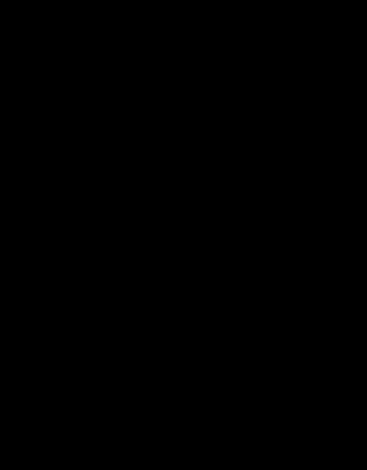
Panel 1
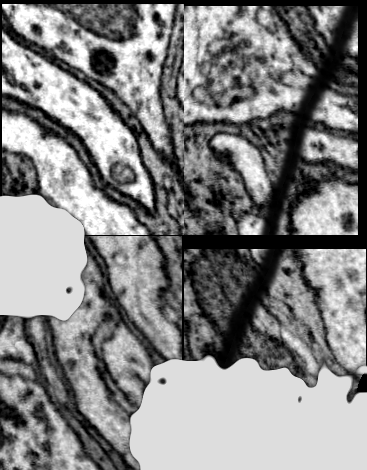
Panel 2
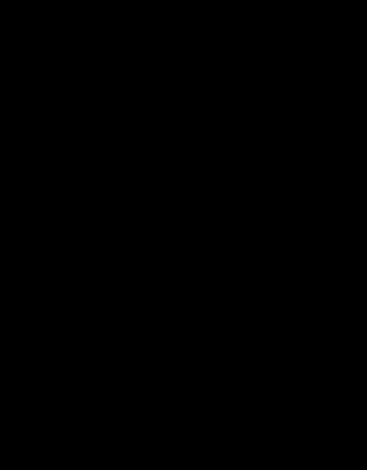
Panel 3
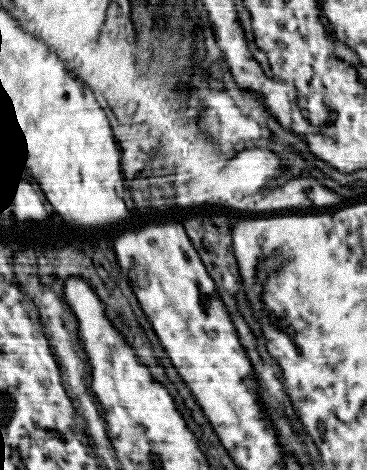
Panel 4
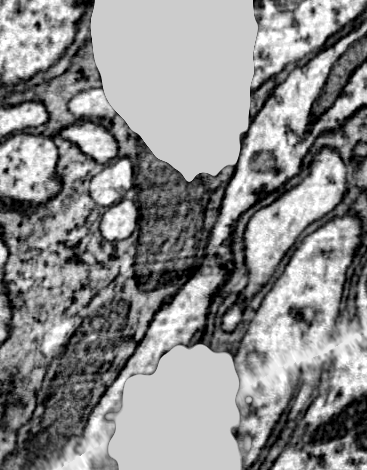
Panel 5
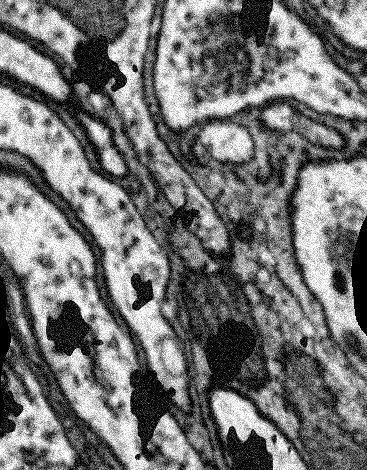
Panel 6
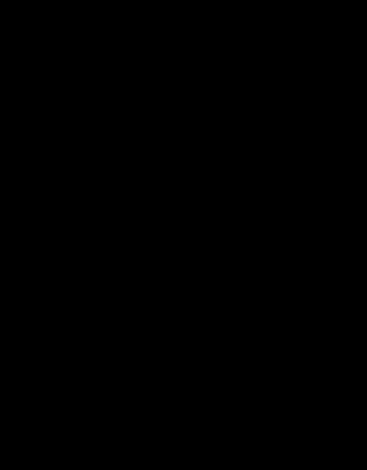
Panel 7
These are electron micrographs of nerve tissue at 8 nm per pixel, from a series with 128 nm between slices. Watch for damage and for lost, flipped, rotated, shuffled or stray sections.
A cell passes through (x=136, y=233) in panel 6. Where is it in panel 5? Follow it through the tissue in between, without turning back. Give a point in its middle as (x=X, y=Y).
(x=271, y=231)

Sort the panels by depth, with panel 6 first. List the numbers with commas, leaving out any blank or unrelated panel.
6, 2, 5, 4

